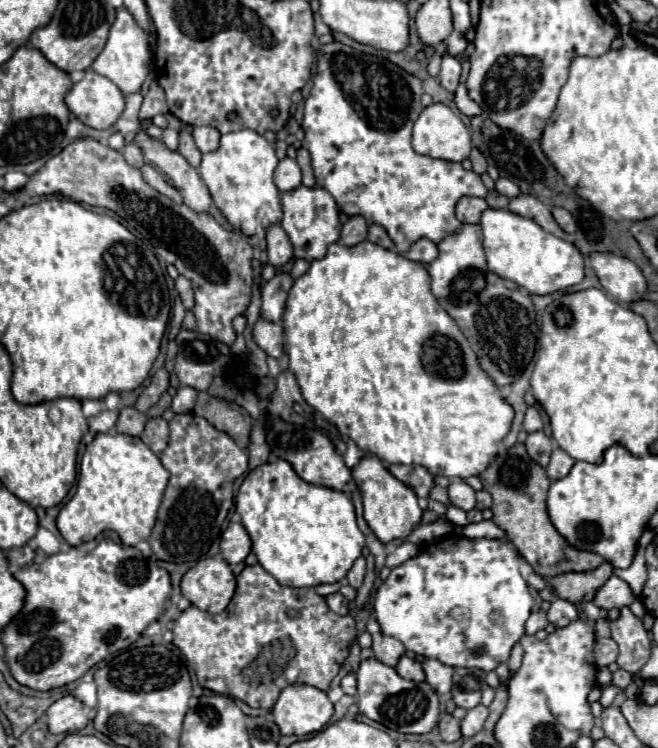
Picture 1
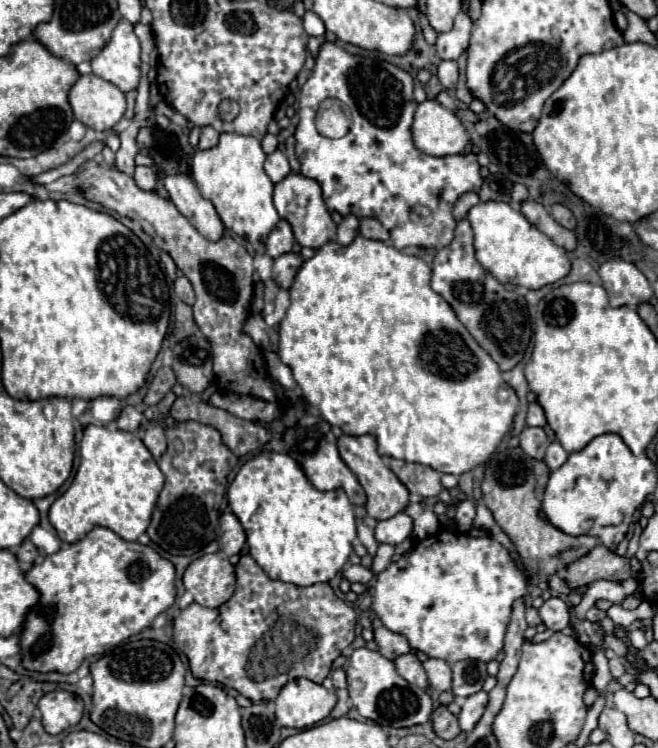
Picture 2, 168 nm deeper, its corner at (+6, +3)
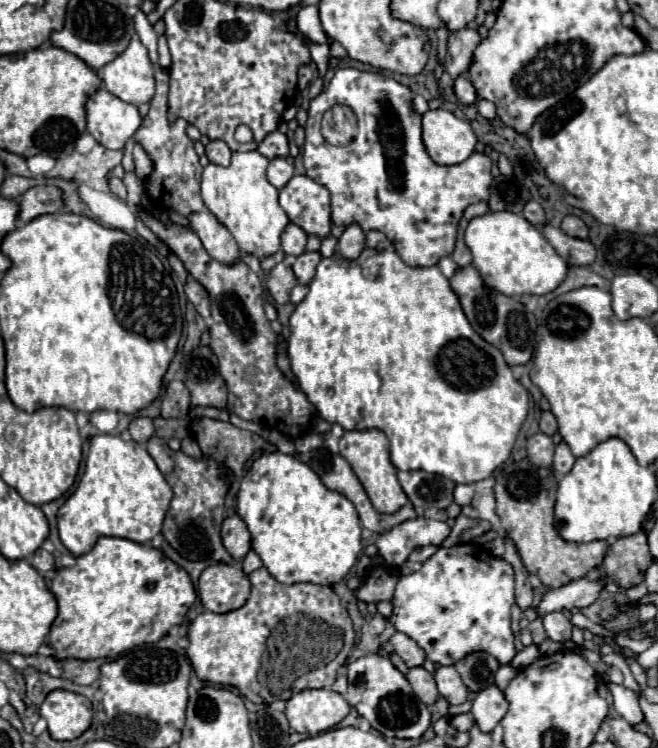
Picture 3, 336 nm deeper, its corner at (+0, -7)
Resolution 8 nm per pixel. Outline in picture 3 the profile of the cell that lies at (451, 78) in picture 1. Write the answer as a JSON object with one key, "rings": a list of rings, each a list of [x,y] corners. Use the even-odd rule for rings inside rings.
{"rings":[[[463,74],[463,76],[457,76],[457,78],[455,78],[453,90],[455,90],[457,100],[459,100],[459,102],[463,102],[463,104],[471,104],[471,102],[477,98],[477,96],[475,96],[475,88],[473,88],[473,84],[471,84],[471,80],[469,80],[469,76],[467,76],[467,74]]]}

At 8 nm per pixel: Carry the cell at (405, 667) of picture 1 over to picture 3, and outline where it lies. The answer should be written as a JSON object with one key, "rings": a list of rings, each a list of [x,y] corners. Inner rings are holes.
{"rings":[[[417,666],[417,668],[411,668],[407,672],[407,680],[413,688],[413,692],[417,694],[419,700],[423,700],[423,704],[433,704],[439,696],[437,692],[437,684],[435,684],[435,678],[433,674],[429,674],[423,666]]]}

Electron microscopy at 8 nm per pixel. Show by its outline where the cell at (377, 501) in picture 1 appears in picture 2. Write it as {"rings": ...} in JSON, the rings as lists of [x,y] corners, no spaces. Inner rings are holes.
{"rings":[[[343,434],[337,440],[337,444],[339,444],[341,458],[351,468],[351,472],[357,476],[359,484],[363,486],[363,490],[367,494],[367,504],[365,504],[367,514],[375,520],[387,520],[387,518],[393,518],[395,514],[403,512],[405,506],[409,504],[409,492],[405,490],[405,486],[399,482],[399,478],[391,472],[391,468],[379,456],[373,434],[361,434],[361,436]]]}

